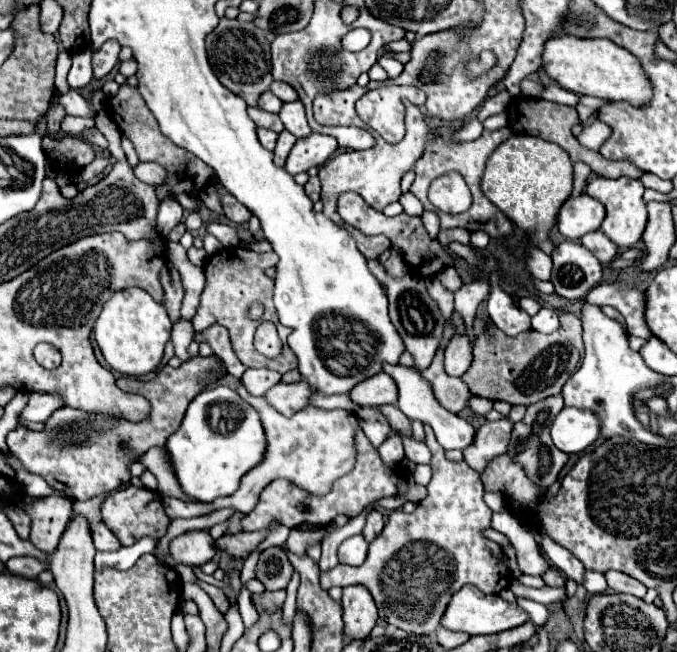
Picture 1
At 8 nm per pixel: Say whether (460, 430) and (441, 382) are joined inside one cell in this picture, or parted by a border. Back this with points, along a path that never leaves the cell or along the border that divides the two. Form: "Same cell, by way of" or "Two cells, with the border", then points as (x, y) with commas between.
Two cells, with the border (421, 371), (422, 376), (432, 383), (436, 400), (441, 401), (441, 405), (452, 414), (460, 415)

